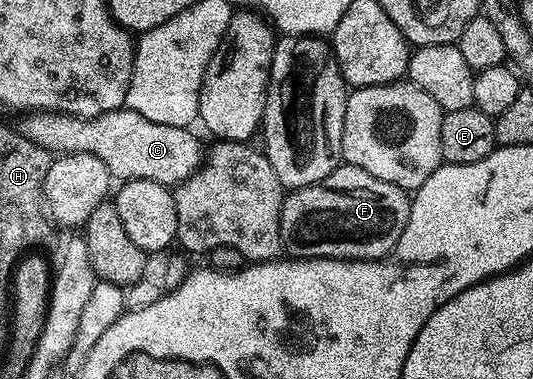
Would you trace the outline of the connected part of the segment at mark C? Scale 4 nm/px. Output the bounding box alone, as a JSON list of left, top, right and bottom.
[18,106,202,186]

